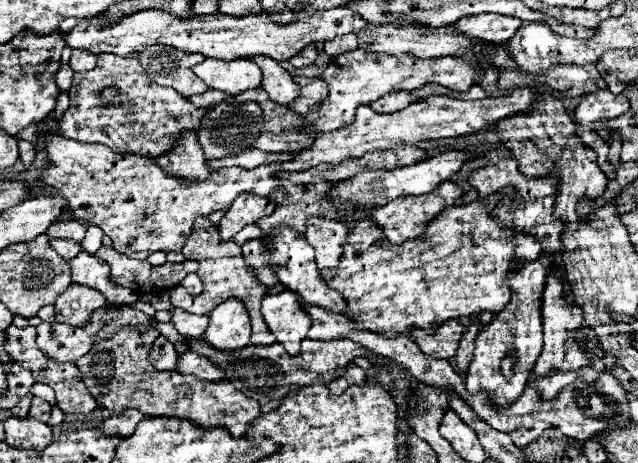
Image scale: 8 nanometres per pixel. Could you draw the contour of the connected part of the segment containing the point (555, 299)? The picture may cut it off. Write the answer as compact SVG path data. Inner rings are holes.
M555 276L547 278L545 292L543 292L543 306L541 306L541 316L543 316L543 334L545 334L545 346L543 352L533 368L533 376L549 376L555 370L579 370L587 364L591 364L591 358L583 352L581 344L575 340L575 332L583 328L583 314L579 306L571 304L571 296L565 296L567 282L559 280Z

